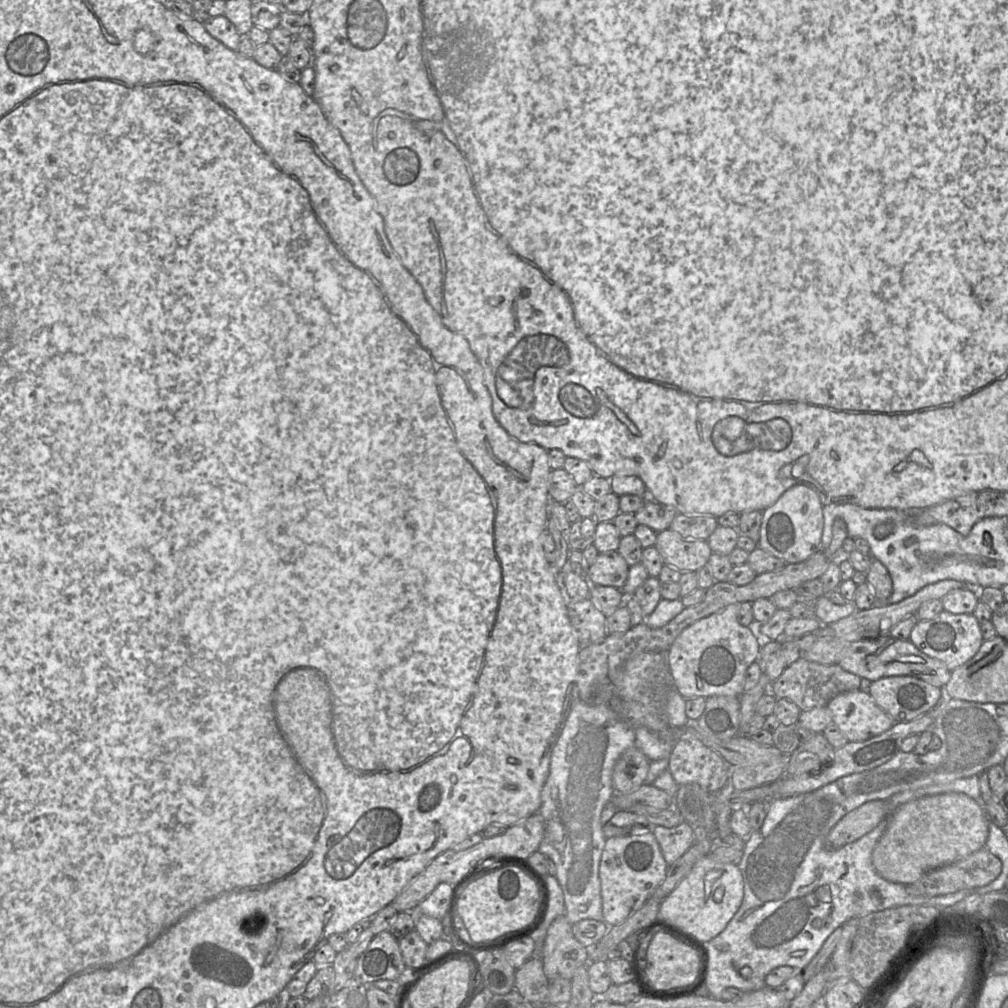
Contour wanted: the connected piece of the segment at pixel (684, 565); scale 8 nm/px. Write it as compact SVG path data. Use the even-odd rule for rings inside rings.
M666 529L657 533L655 547L663 563L679 571L698 571L712 555L706 540L688 539Z

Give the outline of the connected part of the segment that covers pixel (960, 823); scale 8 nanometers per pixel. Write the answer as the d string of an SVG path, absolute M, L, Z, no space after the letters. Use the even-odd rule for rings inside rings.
M948 792L924 796L899 805L872 851L873 866L887 881L909 885L926 872L962 860L986 844L989 819L974 799Z

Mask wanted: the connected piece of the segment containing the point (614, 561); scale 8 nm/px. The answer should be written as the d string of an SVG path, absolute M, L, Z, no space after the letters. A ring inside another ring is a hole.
M618 551L599 553L588 570L594 584L621 589L629 574L630 566Z

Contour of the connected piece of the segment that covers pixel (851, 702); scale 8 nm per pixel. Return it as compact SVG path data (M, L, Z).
M854 690L835 696L826 707L849 742L866 741L889 730L895 723L867 691Z

